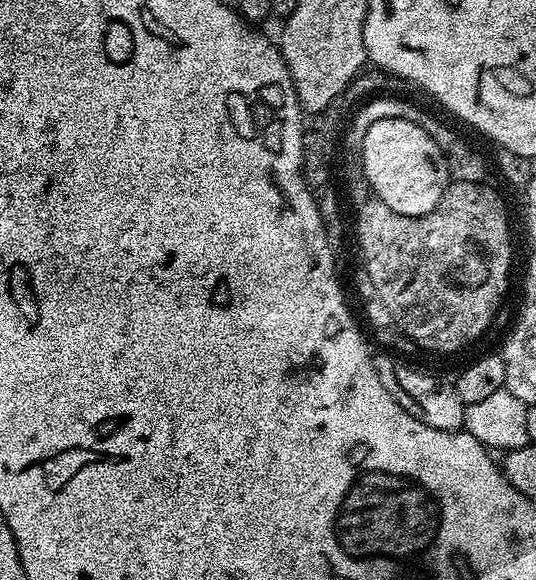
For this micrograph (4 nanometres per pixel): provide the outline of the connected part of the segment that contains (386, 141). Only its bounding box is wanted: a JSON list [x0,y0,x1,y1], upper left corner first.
[363,119,449,217]

